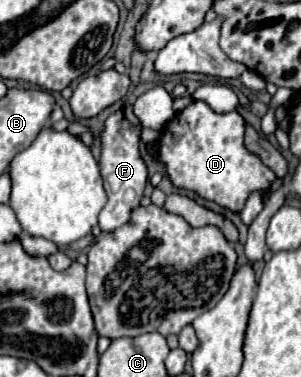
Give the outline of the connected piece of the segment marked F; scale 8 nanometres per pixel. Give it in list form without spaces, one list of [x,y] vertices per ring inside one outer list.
[[[125,104],[121,110],[107,116],[105,126],[101,130],[101,156],[99,156],[99,168],[105,184],[105,192],[109,196],[107,204],[99,212],[99,228],[101,232],[113,232],[119,226],[127,224],[131,218],[131,212],[139,206],[143,198],[143,190],[149,178],[147,164],[141,156],[139,144],[141,144],[141,122],[133,114],[133,106]]]

